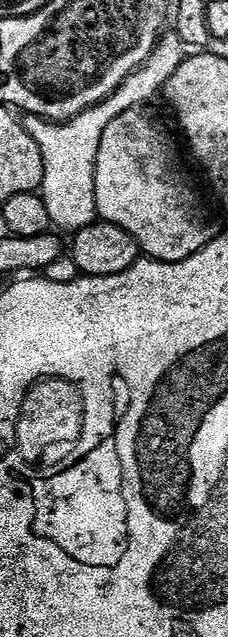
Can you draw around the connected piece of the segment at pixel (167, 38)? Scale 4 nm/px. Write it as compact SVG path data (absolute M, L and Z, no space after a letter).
M167 30L158 39L154 53L146 59L145 64L137 68L106 100L101 100L91 108L85 108L79 116L61 122L45 120L42 116L31 114L25 117L24 123L28 134L32 134L36 146L40 146L42 151L48 188L50 184L48 203L51 213L74 212L78 208L78 196L93 197L96 190L94 167L100 150L100 138L104 138L104 130L108 130L108 125L116 118L120 118L120 114L133 108L142 108L145 100L152 99L157 92L159 95L172 78L172 74L180 70L187 55L186 43L178 37L177 32Z

